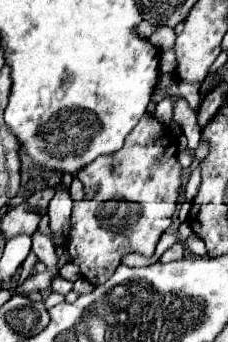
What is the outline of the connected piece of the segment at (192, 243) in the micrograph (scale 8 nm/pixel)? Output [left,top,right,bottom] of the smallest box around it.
[185,234,207,256]

